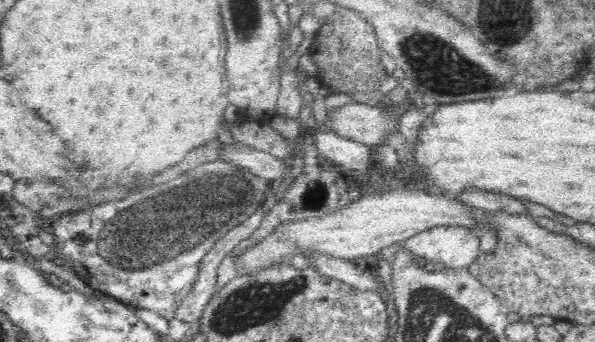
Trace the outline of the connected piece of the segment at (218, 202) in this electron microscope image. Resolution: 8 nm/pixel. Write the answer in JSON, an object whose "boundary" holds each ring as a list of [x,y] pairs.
{"boundary":[[[219,157],[201,163],[167,183],[155,183],[153,187],[135,191],[123,199],[103,202],[95,209],[65,213],[47,227],[55,235],[54,249],[58,249],[59,255],[73,264],[76,275],[93,289],[115,297],[132,309],[147,309],[167,321],[173,321],[179,304],[198,276],[206,253],[231,229],[261,214],[263,203],[270,199],[267,195],[269,182],[251,170],[237,166],[233,159]]]}

